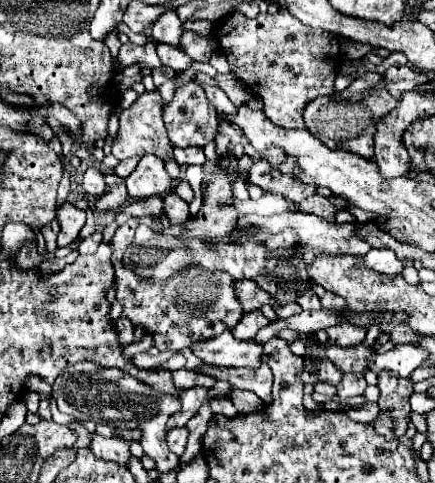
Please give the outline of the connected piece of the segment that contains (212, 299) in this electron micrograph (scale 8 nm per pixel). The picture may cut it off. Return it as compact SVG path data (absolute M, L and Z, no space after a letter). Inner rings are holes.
M131 219L123 223L113 235L113 263L115 263L115 289L117 301L123 305L123 317L127 317L133 327L141 325L145 333L155 337L155 347L159 351L177 351L189 347L197 339L221 335L225 329L233 329L241 319L243 311L231 287L231 275L225 271L209 271L203 267L185 267L177 277L169 281L141 281L133 271L129 271L121 259L127 245L133 241L137 221Z

